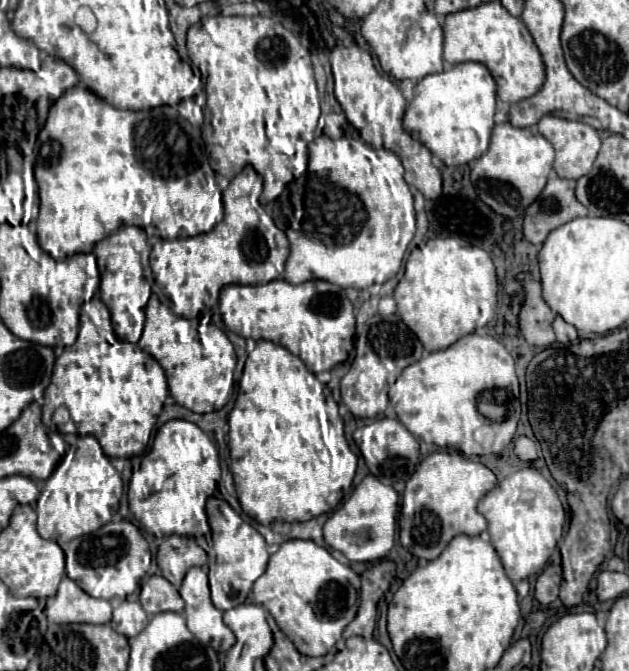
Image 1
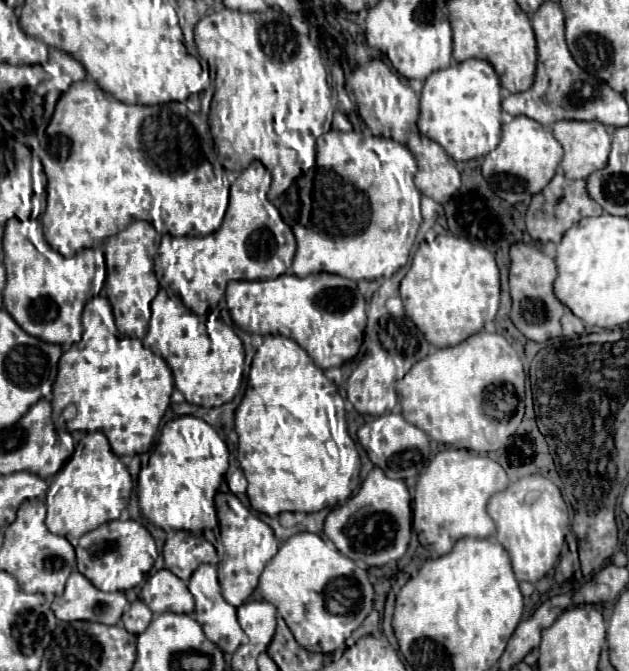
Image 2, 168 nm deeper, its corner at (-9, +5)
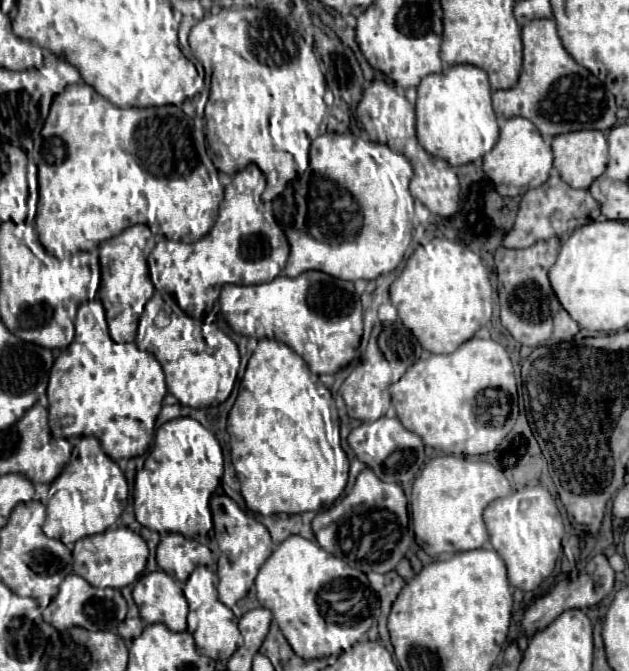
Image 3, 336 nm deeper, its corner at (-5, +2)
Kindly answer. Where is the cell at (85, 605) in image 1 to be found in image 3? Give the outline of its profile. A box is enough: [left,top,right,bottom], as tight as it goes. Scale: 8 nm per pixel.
[43,574,127,634]

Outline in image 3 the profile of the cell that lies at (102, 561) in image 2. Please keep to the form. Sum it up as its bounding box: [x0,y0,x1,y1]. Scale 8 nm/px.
[73,526,149,588]

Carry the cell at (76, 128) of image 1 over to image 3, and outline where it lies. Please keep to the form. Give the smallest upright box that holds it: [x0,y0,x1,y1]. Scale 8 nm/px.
[35,82,224,258]

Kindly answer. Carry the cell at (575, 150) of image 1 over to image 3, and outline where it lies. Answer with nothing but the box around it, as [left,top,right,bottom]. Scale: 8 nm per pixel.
[553,130,607,188]

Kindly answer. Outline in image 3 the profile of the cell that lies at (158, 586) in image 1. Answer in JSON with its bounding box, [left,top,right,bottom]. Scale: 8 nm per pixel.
[133,570,187,630]

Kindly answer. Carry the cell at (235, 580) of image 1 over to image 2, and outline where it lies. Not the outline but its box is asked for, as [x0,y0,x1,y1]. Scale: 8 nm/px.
[213,493,279,607]

